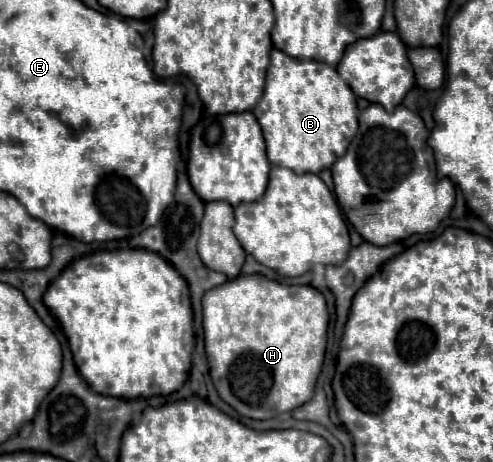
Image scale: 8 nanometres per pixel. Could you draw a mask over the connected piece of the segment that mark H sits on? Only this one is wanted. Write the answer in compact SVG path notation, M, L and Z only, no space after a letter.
M238 276L222 286L208 290L202 298L204 348L210 378L218 396L238 414L254 420L268 420L292 412L314 394L326 352L328 310L324 296L312 286L282 286L262 276Z

